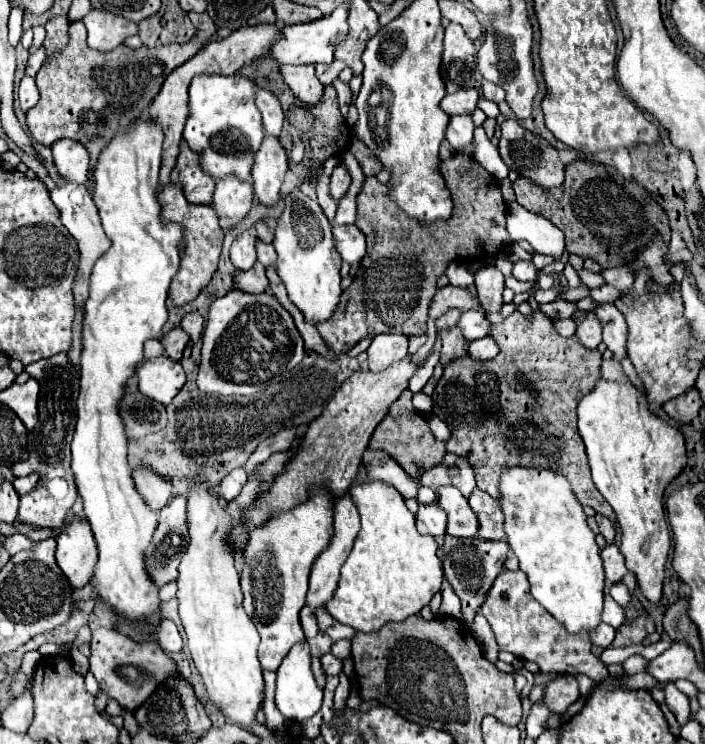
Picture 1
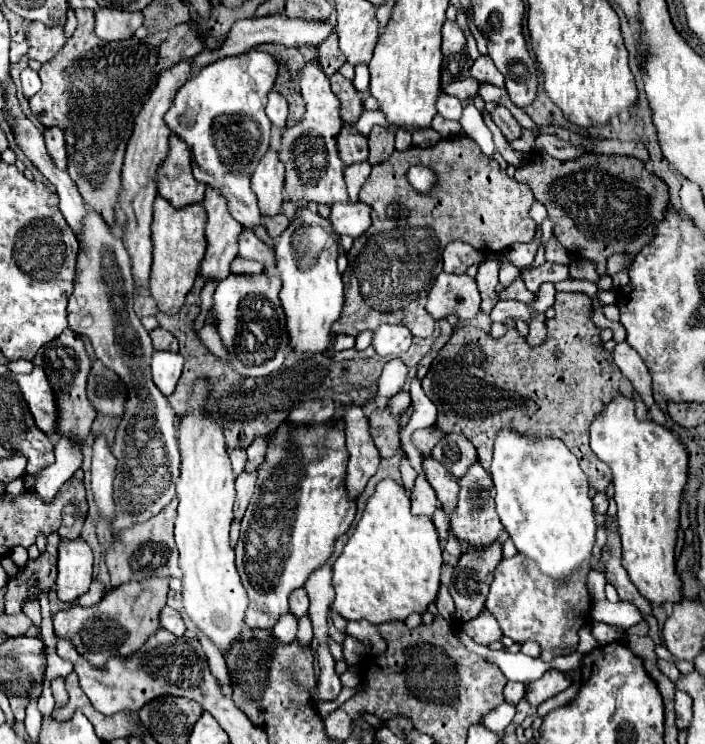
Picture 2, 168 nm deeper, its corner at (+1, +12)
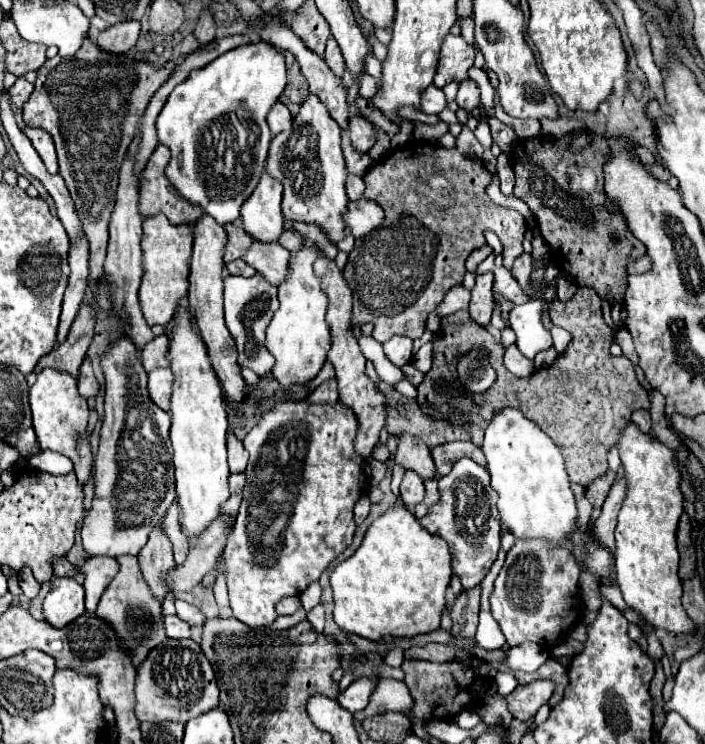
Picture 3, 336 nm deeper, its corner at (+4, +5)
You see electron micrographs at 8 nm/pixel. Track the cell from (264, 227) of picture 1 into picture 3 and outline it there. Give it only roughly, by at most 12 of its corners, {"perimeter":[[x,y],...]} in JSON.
{"perimeter":[[288,229],[280,235],[278,243],[288,251],[300,251],[304,237]]}

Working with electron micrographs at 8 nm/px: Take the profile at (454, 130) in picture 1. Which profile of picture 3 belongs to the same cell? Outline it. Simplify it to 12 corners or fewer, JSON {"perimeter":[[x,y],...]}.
{"perimeter":[[430,85],[422,93],[420,111],[438,115],[446,109],[442,89]]}

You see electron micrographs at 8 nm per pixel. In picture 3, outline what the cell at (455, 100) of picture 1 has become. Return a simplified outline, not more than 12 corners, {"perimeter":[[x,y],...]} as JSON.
{"perimeter":[[472,79],[460,83],[456,103],[466,111],[480,107]]}

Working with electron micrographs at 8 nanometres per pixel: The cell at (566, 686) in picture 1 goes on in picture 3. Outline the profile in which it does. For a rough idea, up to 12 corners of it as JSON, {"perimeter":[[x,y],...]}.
{"perimeter":[[552,681],[518,685],[508,711],[530,721],[554,693]]}

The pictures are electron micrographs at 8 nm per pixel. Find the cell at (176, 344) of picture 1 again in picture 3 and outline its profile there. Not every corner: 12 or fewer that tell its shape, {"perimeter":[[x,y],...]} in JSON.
{"perimeter":[[160,335],[142,349],[146,373],[168,365],[168,337]]}

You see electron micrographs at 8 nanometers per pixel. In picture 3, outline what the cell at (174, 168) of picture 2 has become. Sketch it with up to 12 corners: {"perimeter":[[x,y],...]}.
{"perimeter":[[170,151],[150,155],[138,203],[142,217],[164,213],[174,225],[194,225],[204,213],[164,175]]}

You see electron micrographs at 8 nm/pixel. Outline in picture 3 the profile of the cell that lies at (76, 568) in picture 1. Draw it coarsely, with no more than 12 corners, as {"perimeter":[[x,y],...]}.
{"perimeter":[[72,577],[52,581],[44,619],[66,627],[84,613],[84,589]]}

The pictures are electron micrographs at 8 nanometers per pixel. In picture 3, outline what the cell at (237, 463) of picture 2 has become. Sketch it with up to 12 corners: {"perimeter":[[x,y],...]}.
{"perimeter":[[228,433],[230,473],[242,473],[248,463],[246,449]]}

